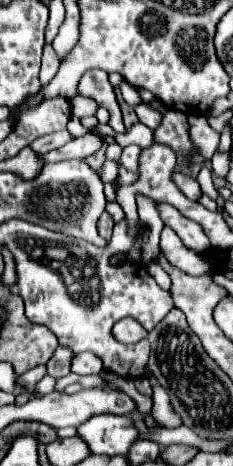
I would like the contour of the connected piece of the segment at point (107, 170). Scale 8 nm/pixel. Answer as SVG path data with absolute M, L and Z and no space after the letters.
M105 162L103 166L101 166L101 180L103 182L113 182L115 178L117 178L117 168L119 168L119 164L117 162Z

